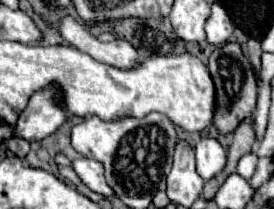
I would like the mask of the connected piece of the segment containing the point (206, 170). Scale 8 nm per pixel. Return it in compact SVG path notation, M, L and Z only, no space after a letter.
M199 139L199 143L195 145L195 153L197 153L197 173L205 181L213 179L217 173L223 171L227 155L217 139Z

